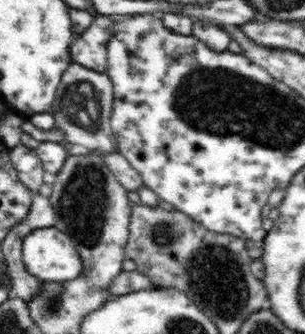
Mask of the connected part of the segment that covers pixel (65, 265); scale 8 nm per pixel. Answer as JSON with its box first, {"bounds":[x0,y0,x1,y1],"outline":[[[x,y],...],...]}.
{"bounds":[21,225,81,282],"outline":[[[53,225],[37,227],[23,238],[21,258],[27,272],[42,282],[67,282],[81,272],[81,257],[71,237]]]}

